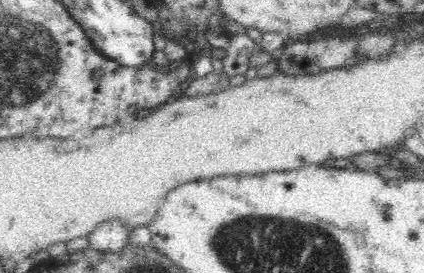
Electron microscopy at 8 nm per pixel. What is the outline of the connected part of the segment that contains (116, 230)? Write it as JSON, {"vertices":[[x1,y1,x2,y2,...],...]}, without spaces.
{"vertices":[[118,218,106,219,90,234,87,234,89,248,102,252,120,252,129,243,130,228]]}

